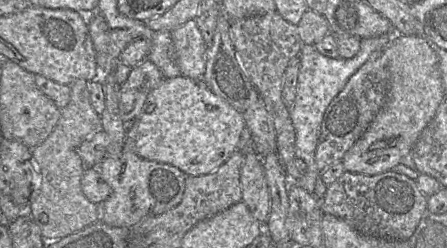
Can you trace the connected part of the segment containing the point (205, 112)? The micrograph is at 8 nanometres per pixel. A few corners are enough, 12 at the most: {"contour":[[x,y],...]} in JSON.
{"contour":[[164,78],[126,138],[187,176],[235,151],[242,113],[202,79]]}

